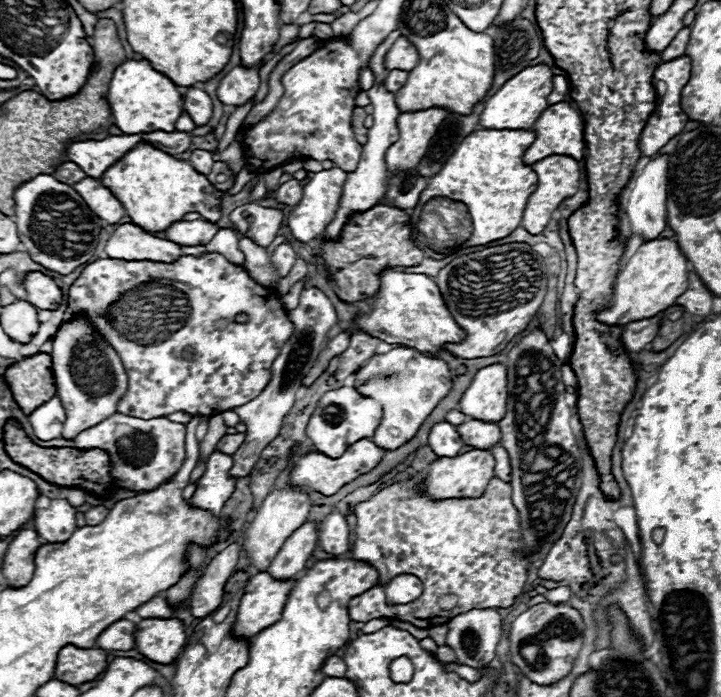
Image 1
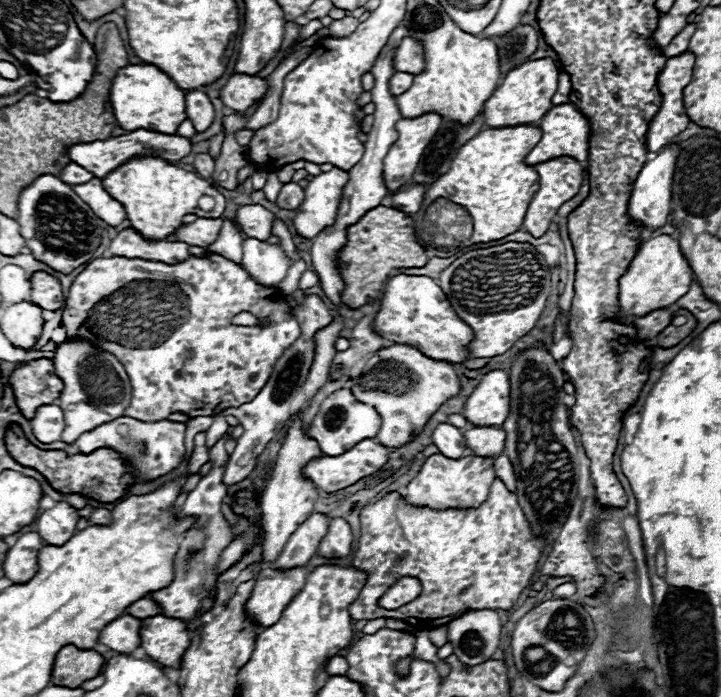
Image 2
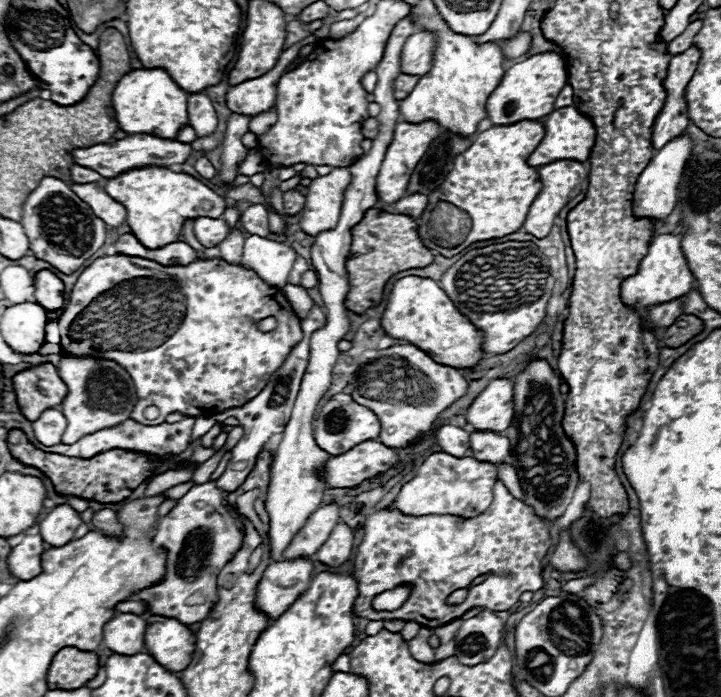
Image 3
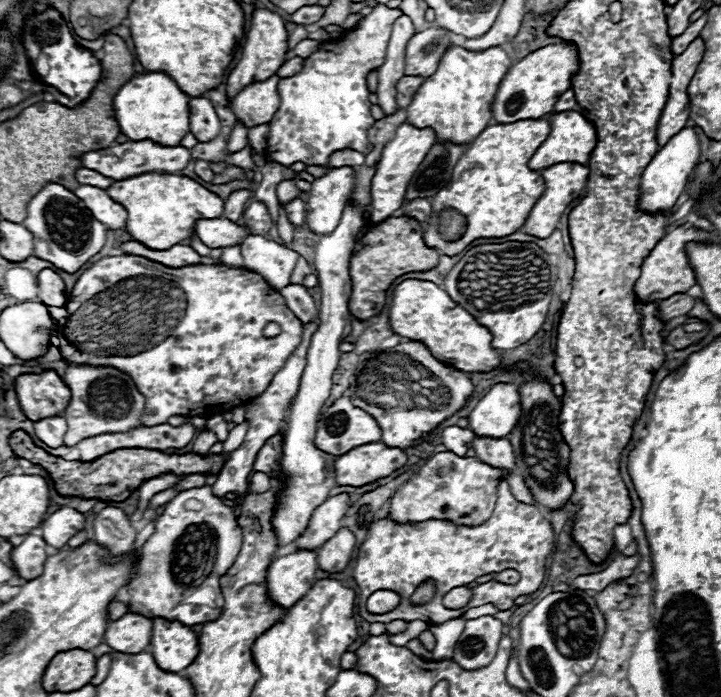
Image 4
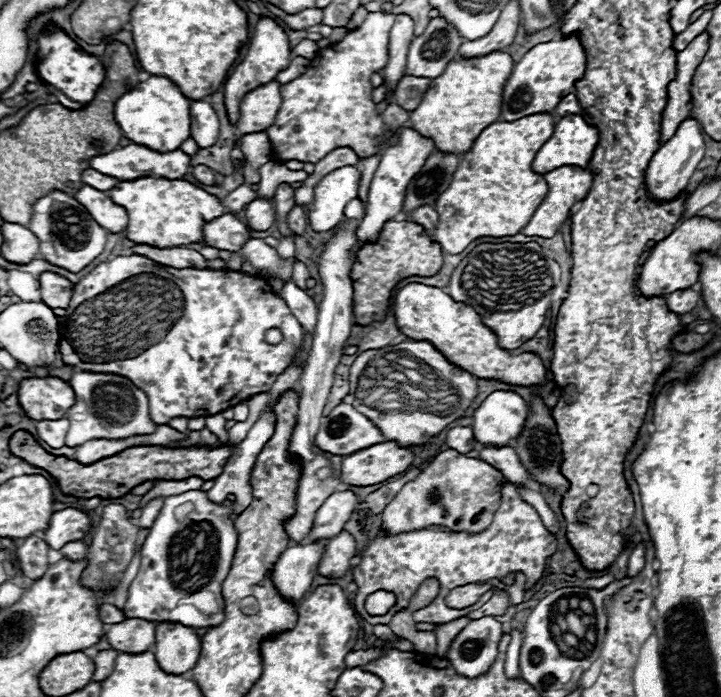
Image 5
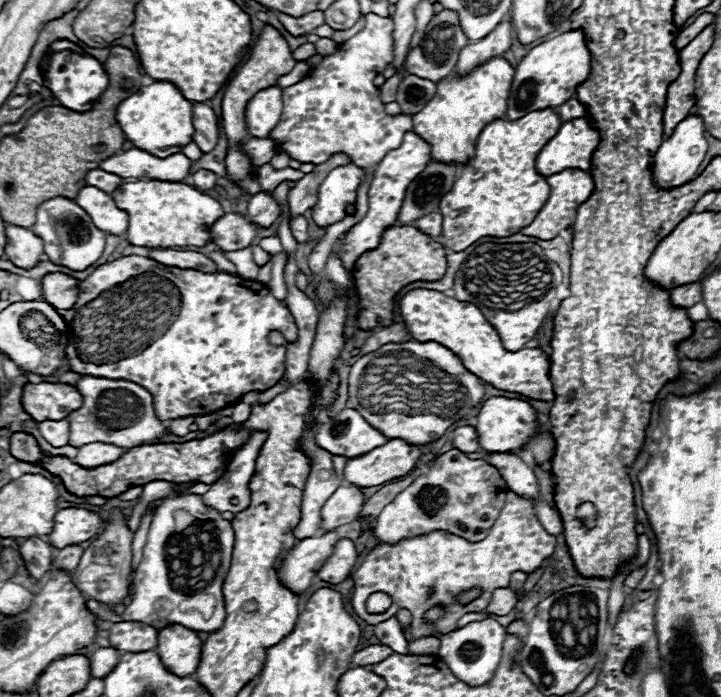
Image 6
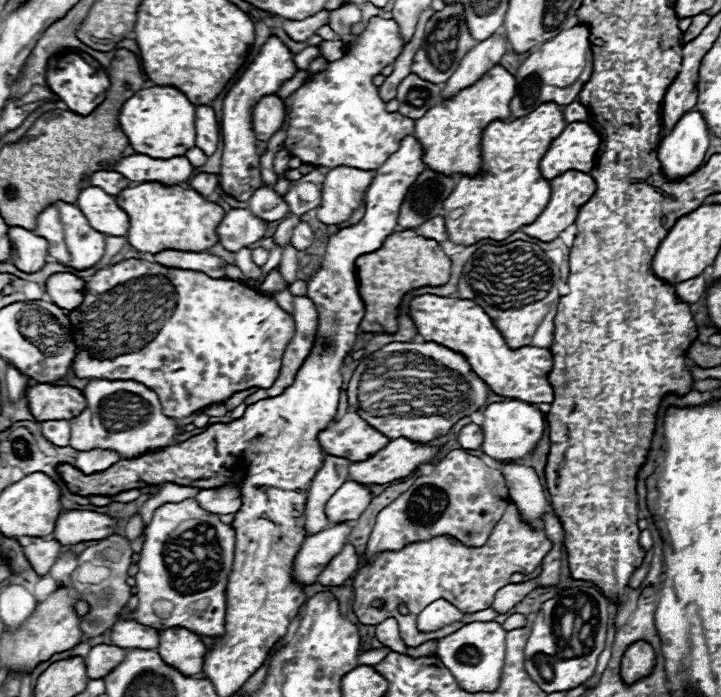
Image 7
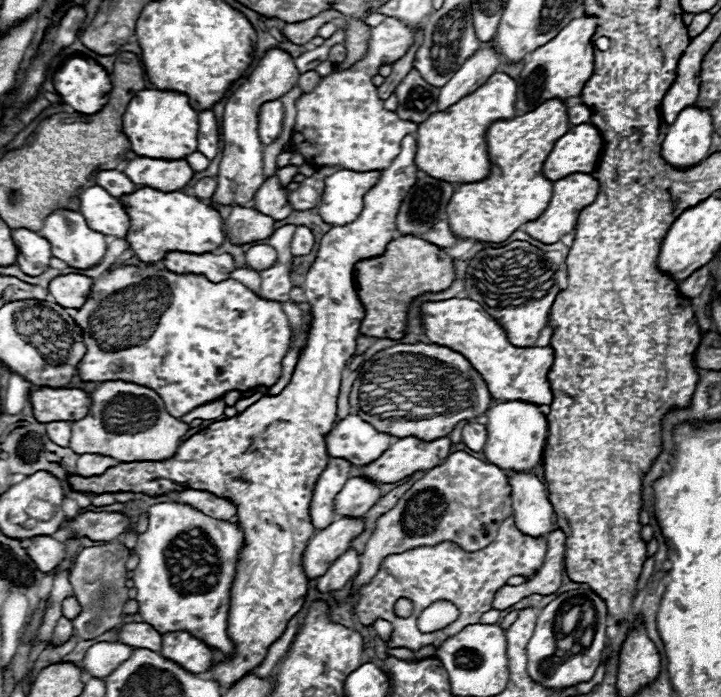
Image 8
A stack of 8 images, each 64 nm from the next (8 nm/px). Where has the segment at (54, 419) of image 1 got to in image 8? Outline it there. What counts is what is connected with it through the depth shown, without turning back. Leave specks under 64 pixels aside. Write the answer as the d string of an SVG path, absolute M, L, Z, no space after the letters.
M48 422L46 424L48 430L48 438L52 438L52 442L56 442L58 446L68 446L70 442L70 422Z

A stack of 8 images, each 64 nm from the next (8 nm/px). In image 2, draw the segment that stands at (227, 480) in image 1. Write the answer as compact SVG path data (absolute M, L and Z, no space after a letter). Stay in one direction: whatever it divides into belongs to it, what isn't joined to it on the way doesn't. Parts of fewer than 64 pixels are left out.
M218 440L210 448L210 460L214 460L214 468L208 476L204 476L198 486L188 494L184 506L176 512L176 518L194 516L192 528L184 534L182 542L178 544L178 552L174 556L174 580L156 592L150 592L146 598L152 598L160 608L164 616L178 618L178 620L194 620L200 612L200 604L206 598L206 592L214 588L216 574L214 566L220 562L222 552L232 542L232 530L222 514L222 500L228 494L228 488L222 484L224 464L228 462L228 454L224 450L224 440Z

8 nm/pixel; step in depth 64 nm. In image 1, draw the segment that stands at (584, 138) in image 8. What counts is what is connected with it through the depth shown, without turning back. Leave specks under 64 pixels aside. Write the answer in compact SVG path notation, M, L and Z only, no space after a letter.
M568 102L548 106L532 130L536 130L538 138L526 150L524 164L534 164L552 154L584 158L584 118Z

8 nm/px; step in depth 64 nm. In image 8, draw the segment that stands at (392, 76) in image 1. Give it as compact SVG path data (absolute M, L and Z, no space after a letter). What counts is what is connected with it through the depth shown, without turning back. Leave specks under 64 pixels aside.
M412 68L406 78L398 84L398 110L396 114L408 122L422 124L430 118L430 114L438 112L438 94L440 88L430 86L416 68Z

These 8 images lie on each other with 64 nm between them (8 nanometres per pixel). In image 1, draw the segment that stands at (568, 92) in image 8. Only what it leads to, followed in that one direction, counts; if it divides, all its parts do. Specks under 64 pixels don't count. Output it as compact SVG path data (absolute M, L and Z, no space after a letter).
M546 64L526 66L516 76L504 82L504 86L484 102L484 112L480 116L480 126L490 130L518 130L518 128L532 128L536 118L548 108L548 94L552 92L552 70Z

